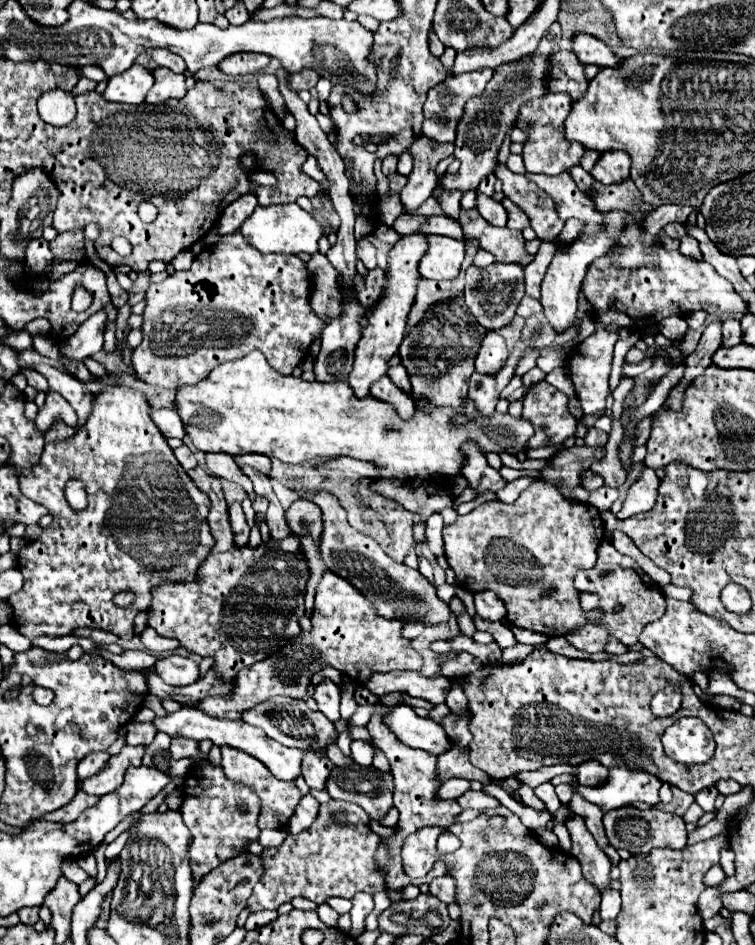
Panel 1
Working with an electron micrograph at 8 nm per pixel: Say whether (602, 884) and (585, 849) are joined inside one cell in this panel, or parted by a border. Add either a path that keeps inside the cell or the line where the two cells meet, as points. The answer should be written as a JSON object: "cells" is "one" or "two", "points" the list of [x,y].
{"cells":"one","points":[[599,865]]}

